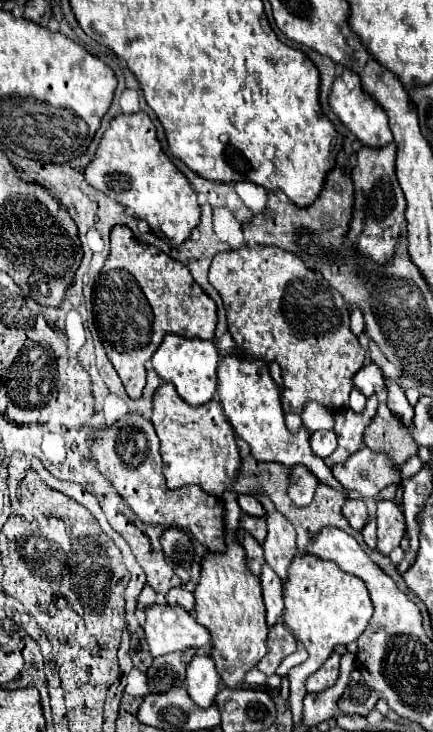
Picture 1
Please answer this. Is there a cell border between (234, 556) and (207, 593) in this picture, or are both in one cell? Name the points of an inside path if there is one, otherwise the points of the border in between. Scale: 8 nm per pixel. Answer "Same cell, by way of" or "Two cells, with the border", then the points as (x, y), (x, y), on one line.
Same cell, by way of (211, 571)

